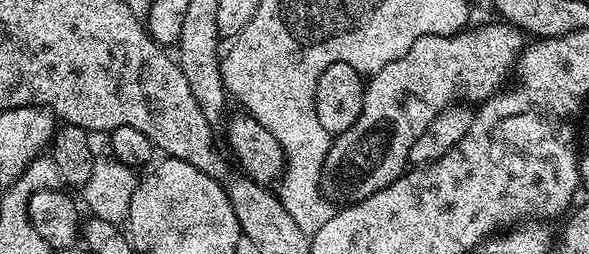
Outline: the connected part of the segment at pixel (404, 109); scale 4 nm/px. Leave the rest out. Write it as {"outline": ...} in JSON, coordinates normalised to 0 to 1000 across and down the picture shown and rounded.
{"outline":[[[842,83],[776,134],[715,142],[715,157],[701,157],[701,189],[688,220],[628,295],[606,488],[567,531],[548,634],[545,748],[560,791],[611,795],[667,724],[693,665],[694,583],[728,504],[735,457],[781,394],[818,409],[847,366],[891,193],[891,134],[861,83]]]}

